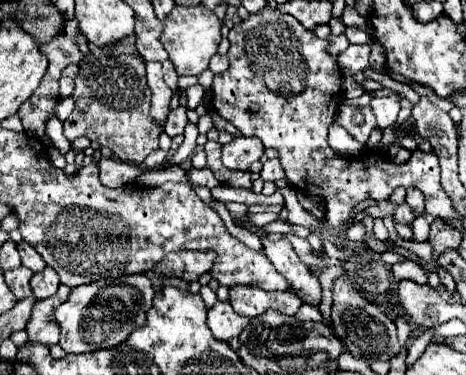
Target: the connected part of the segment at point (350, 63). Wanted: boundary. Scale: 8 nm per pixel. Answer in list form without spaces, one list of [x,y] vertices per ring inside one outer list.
[[[361,44],[361,46],[349,46],[345,52],[341,52],[337,56],[339,60],[339,68],[343,74],[357,74],[361,70],[367,68],[367,60],[369,60],[369,46],[367,44]]]

